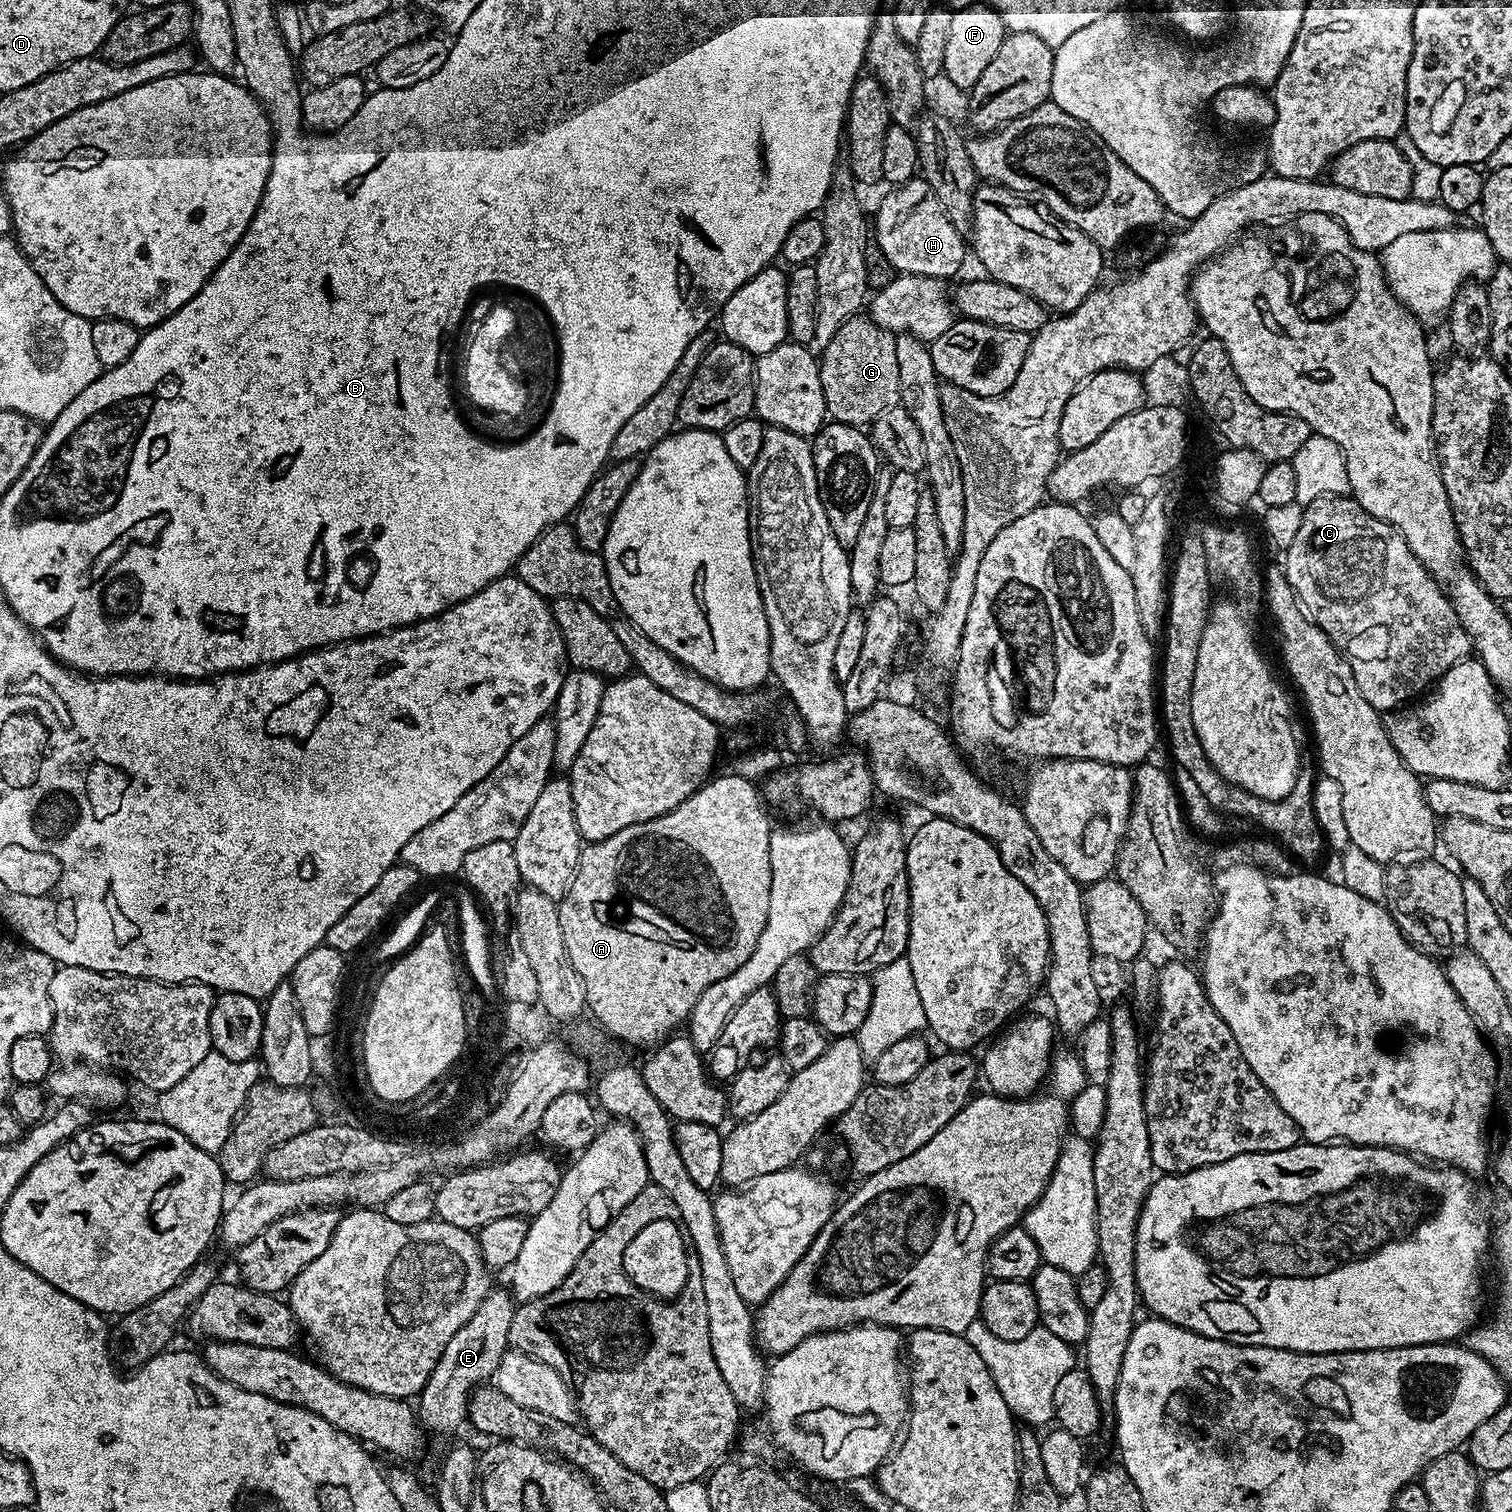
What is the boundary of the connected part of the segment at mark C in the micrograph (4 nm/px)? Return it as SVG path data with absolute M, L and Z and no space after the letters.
M1347 495L1323 496L1322 499L1307 505L1302 518L1302 526L1298 529L1298 535L1294 537L1294 542L1288 547L1283 560L1282 567L1286 578L1300 599L1304 611L1308 613L1312 623L1317 624L1332 639L1339 652L1348 659L1350 670L1354 670L1354 678L1358 682L1358 690L1362 690L1362 698L1366 698L1366 702L1370 702L1370 706L1374 706L1377 712L1387 714L1407 705L1413 698L1421 695L1419 692L1423 688L1431 689L1440 677L1446 674L1446 670L1450 670L1450 666L1469 659L1470 653L1473 651L1472 640L1468 637L1468 631L1462 626L1452 601L1448 599L1448 595L1444 593L1440 583L1428 573L1424 563L1415 556L1408 543L1405 542L1404 535L1392 525L1366 514L1366 510L1362 510L1362 506L1357 500L1353 500Z

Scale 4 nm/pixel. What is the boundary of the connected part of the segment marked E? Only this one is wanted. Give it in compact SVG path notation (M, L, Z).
M493 1290L488 1293L482 1306L474 1314L474 1318L470 1318L470 1322L466 1322L466 1326L462 1326L462 1330L458 1330L458 1334L454 1334L454 1338L450 1338L450 1342L446 1344L446 1350L442 1350L426 1386L418 1397L418 1419L429 1433L432 1431L436 1436L448 1436L455 1428L465 1427L468 1419L468 1399L480 1385L489 1383L495 1377L498 1362L502 1362L502 1358L510 1351L508 1342L510 1322L514 1322L517 1307L517 1301L511 1291Z

